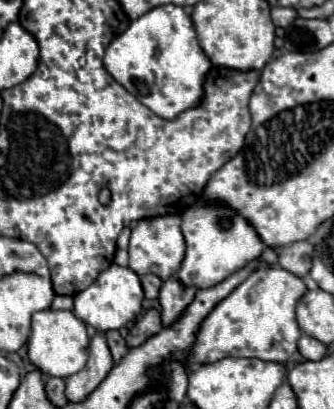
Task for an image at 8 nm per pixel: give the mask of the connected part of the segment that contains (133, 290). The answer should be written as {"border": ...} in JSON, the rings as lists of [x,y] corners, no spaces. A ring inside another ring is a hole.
{"border":[[[111,264],[107,270],[99,274],[99,278],[79,292],[75,296],[75,316],[81,318],[85,324],[107,332],[107,330],[119,330],[127,322],[131,322],[141,312],[143,302],[143,288],[139,282],[139,276],[131,268],[121,268],[117,264]]]}

